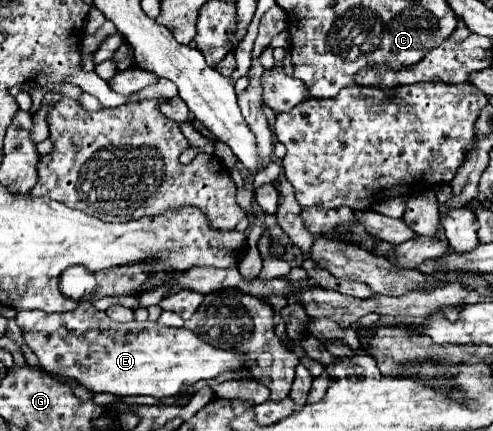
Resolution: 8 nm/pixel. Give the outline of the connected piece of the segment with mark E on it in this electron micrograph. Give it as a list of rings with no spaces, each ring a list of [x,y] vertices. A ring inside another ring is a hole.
[[[80,301],[74,311],[66,313],[44,313],[44,311],[20,311],[16,309],[16,323],[22,327],[26,345],[36,353],[40,367],[52,375],[72,377],[92,393],[112,393],[112,395],[152,395],[156,399],[178,395],[182,387],[194,385],[198,381],[210,381],[226,371],[240,371],[246,367],[246,355],[238,351],[224,351],[210,343],[204,343],[194,331],[186,327],[162,327],[152,321],[130,321],[116,323],[108,319],[106,313],[96,311],[92,303]]]

